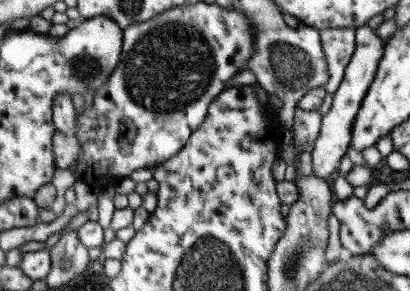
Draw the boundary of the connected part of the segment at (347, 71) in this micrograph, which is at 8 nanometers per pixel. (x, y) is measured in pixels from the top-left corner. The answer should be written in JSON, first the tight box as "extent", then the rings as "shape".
{"extent":[310,24,384,182],"shape":[[[366,24],[354,28],[354,53],[344,68],[342,81],[332,94],[332,106],[325,116],[321,117],[318,135],[315,137],[313,149],[310,152],[314,178],[330,182],[337,175],[339,160],[345,155],[345,150],[351,140],[353,119],[359,110],[363,95],[367,92],[367,88],[375,76],[379,59],[384,51],[383,47],[383,40]]]}

